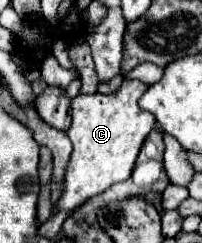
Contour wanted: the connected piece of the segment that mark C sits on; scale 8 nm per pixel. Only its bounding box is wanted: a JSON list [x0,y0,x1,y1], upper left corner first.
[58,79,156,211]

